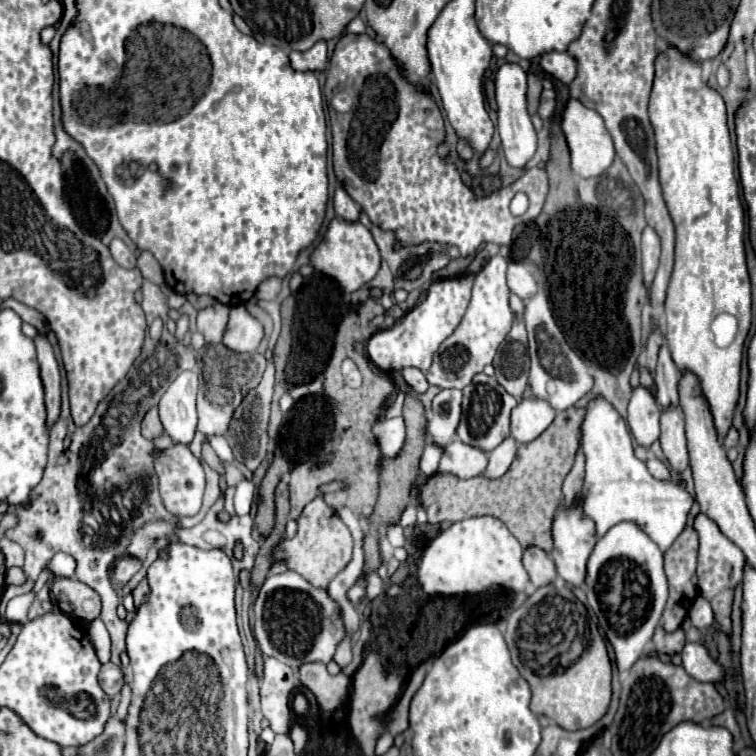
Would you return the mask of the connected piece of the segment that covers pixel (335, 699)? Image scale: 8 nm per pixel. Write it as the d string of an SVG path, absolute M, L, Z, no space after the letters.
M303 663L299 667L301 685L305 685L317 697L323 715L329 717L345 699L351 679L347 675L329 675L325 663Z

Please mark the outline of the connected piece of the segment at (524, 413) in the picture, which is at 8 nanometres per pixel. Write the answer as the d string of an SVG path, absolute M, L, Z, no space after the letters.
M521 399L511 411L511 435L517 443L529 443L539 437L553 419L555 411L545 399Z

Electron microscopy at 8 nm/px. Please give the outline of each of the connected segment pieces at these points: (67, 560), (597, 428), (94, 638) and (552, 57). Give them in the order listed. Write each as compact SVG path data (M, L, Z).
M57 553L53 559L51 559L51 565L49 569L53 571L53 575L57 577L73 577L75 573L75 559L67 553Z
M597 395L585 407L585 411L581 443L587 457L587 473L579 507L583 507L583 513L595 521L597 537L603 537L613 525L621 521L633 521L639 523L647 535L651 535L661 551L667 551L667 547L671 547L671 543L685 529L693 497L683 487L657 481L647 471L645 463L633 455L633 439L625 419L605 397Z
M101 619L91 621L89 625L89 639L97 651L97 657L101 663L107 663L111 657L111 639L107 633L107 627L103 625Z
M549 51L541 57L541 67L545 73L549 73L561 83L569 85L575 79L575 59L569 53Z

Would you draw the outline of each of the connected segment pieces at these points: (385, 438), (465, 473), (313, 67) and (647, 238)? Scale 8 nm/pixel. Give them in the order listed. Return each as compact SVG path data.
M385 419L383 423L377 421L373 427L373 433L375 433L381 453L385 457L395 457L405 443L403 419Z
M455 439L443 451L439 473L447 471L451 475L459 475L461 479L469 479L469 477L481 475L487 469L487 463L489 459L483 449Z
M325 41L315 43L307 51L291 51L289 59L291 59L291 67L295 71L323 71L329 67Z
M645 227L641 247L643 247L643 283L645 283L645 287L649 287L653 283L657 263L659 263L659 253L661 253L659 235L655 235L655 231L651 227Z

